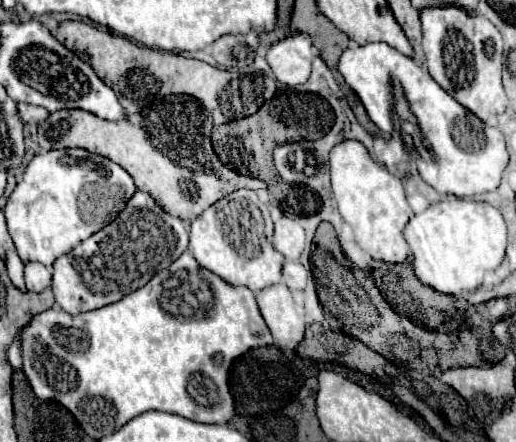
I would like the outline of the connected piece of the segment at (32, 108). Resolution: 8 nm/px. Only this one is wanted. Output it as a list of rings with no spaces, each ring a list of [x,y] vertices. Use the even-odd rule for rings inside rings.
[[[18,103],[18,111],[20,111],[20,119],[24,123],[42,123],[48,119],[48,111],[44,107],[38,105],[30,105],[30,103]]]

